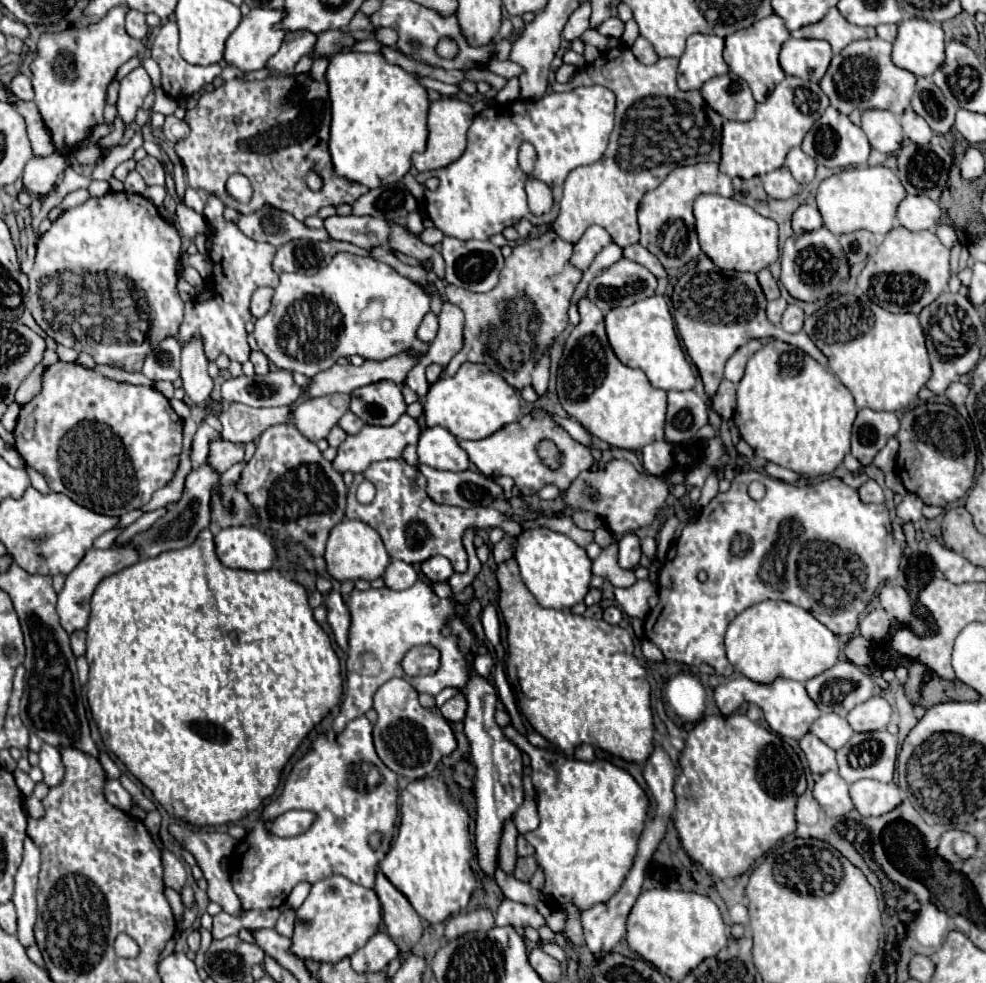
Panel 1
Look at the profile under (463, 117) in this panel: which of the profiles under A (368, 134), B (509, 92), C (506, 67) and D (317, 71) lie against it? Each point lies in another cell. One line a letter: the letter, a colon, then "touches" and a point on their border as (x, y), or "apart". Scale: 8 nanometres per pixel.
A: touches (426, 138)
B: apart
C: apart
D: apart

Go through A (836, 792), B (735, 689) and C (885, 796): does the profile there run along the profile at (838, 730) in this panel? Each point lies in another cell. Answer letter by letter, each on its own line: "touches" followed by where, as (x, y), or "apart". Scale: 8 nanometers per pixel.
A: apart
B: touches (813, 721)
C: apart

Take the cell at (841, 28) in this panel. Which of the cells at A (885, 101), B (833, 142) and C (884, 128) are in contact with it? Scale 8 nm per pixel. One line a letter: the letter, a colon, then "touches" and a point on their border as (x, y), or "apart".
A: touches (854, 40)
B: apart
C: apart

